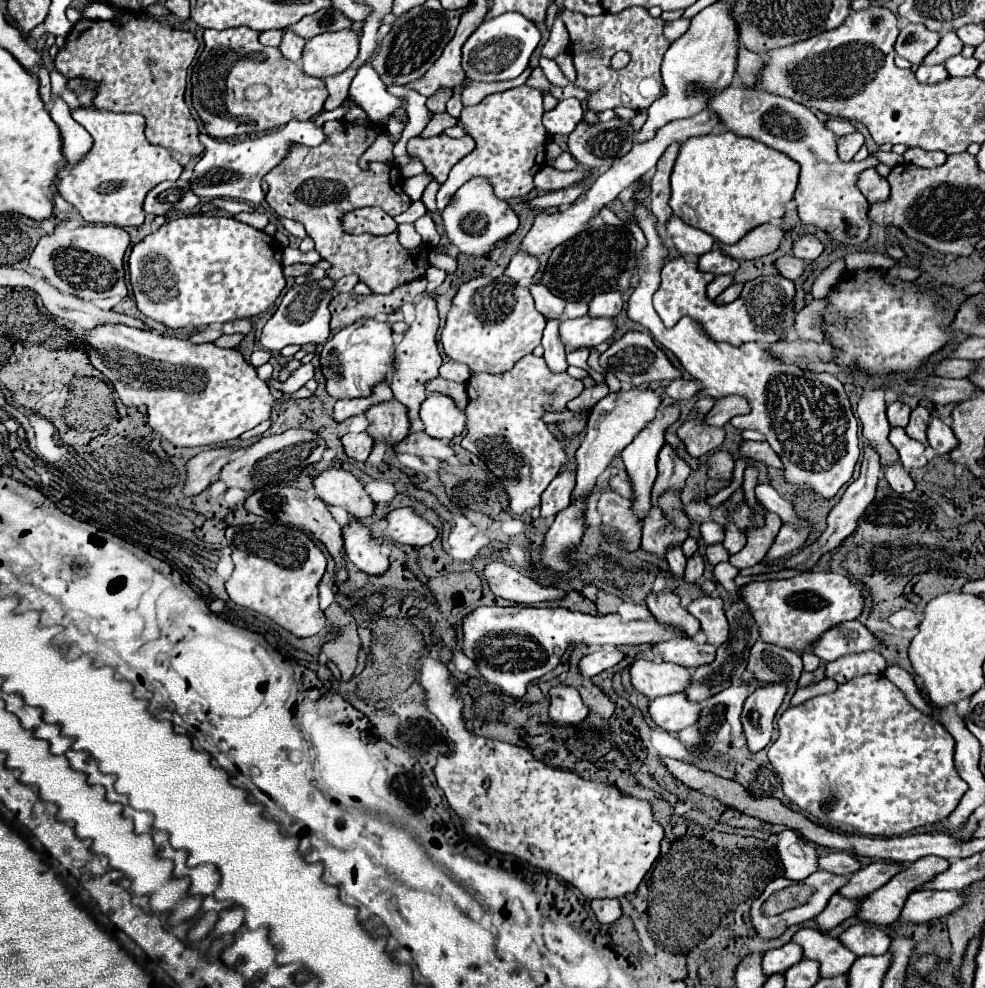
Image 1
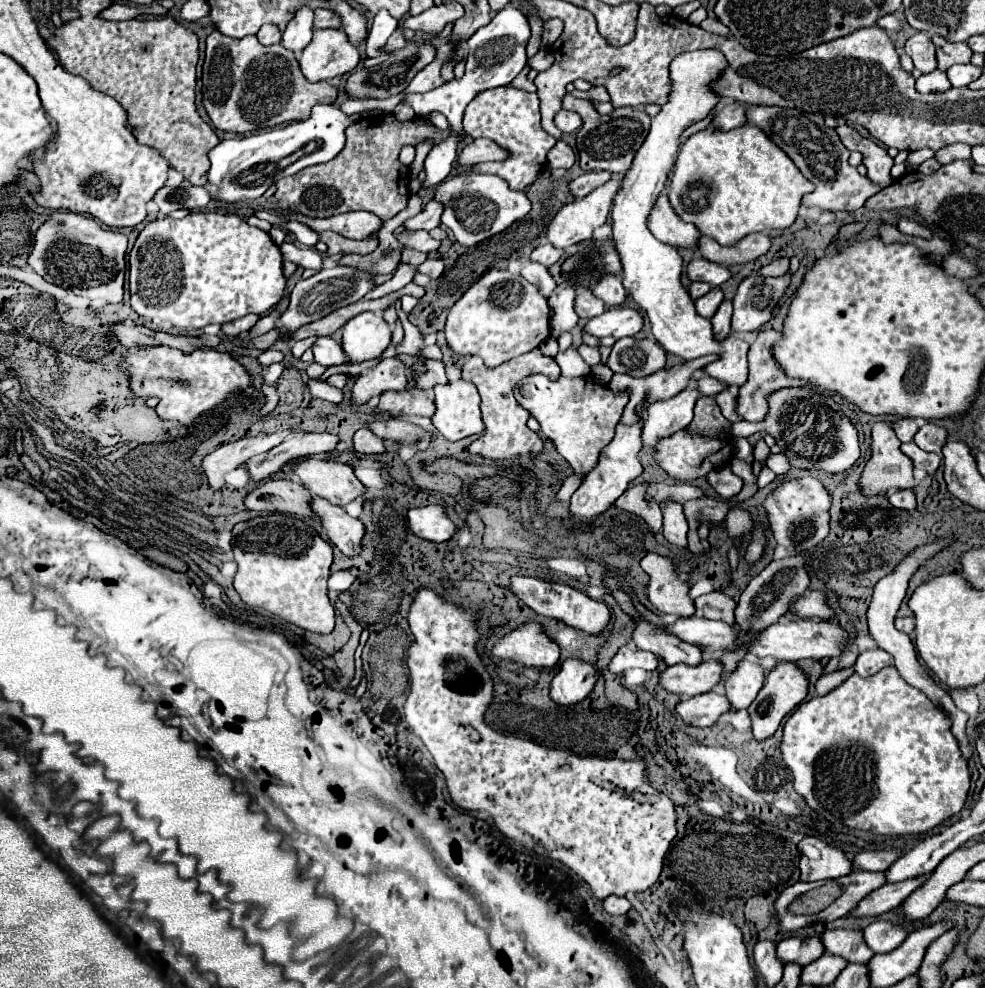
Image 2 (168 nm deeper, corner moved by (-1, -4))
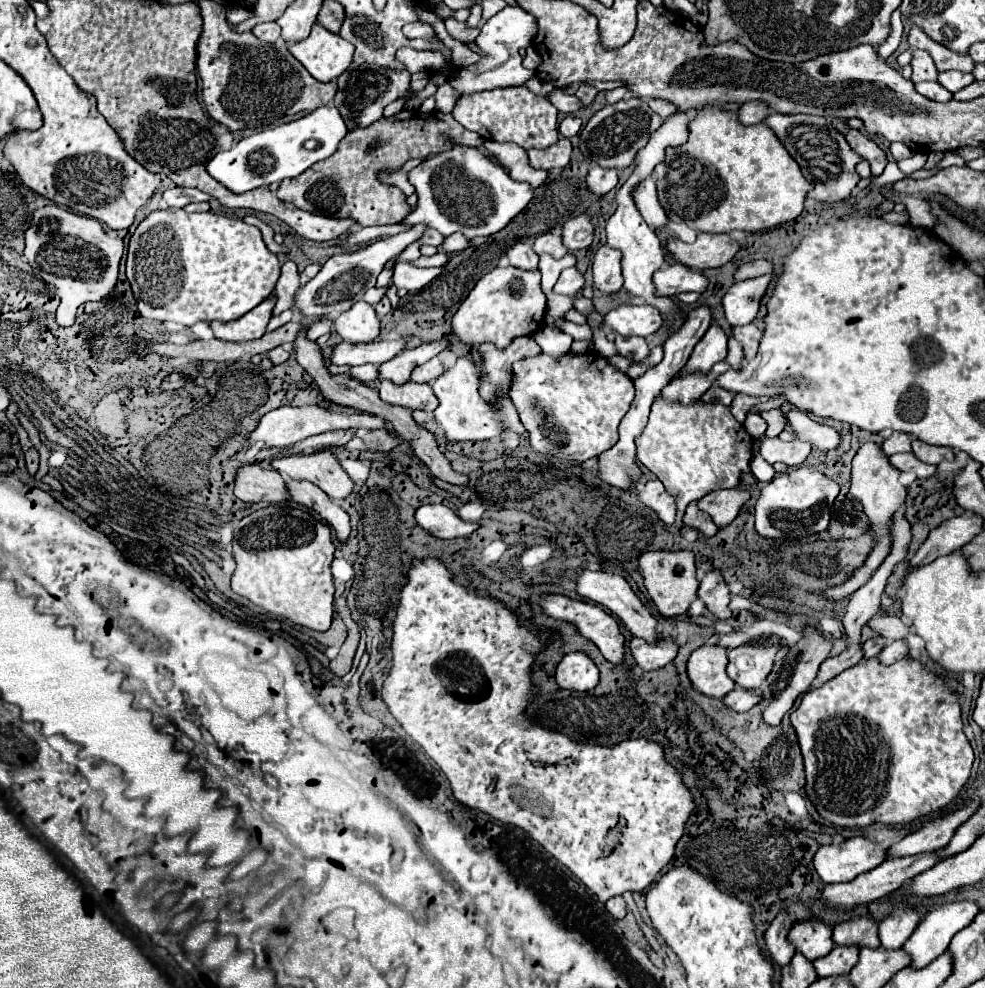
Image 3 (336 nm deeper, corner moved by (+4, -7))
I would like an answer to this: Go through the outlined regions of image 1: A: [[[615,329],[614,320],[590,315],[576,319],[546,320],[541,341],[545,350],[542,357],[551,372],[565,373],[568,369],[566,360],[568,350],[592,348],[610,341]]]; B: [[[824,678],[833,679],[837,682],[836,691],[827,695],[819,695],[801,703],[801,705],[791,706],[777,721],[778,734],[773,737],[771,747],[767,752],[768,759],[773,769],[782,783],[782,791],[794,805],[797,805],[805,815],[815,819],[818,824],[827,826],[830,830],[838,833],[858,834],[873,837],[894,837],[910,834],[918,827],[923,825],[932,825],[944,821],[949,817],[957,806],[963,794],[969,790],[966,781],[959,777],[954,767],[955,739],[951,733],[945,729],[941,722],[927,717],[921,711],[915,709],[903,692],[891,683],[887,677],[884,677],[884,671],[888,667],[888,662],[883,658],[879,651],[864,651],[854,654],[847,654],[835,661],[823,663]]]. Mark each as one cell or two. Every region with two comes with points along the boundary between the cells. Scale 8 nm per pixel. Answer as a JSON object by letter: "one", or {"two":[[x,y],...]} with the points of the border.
{"A":{"two":[[560,320],[557,327],[558,337],[567,350]]},"B":{"two":[[883,674],[863,674],[838,684]]}}

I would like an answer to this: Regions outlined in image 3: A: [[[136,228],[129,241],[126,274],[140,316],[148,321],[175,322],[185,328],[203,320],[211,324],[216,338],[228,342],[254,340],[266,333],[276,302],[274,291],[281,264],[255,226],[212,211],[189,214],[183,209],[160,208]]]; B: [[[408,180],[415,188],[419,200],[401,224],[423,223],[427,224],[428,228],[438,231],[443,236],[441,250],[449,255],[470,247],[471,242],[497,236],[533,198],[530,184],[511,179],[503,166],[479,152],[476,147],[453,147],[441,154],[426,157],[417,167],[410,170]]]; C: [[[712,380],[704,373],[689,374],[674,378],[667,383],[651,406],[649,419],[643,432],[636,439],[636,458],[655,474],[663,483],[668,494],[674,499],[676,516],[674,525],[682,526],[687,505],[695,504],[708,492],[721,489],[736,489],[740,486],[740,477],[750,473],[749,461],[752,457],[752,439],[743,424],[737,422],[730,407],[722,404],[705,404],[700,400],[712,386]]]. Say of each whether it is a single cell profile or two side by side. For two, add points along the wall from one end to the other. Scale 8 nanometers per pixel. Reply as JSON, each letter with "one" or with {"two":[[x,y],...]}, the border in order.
{"A":{"two":[[273,295],[267,297],[236,319],[229,321],[213,320],[210,323]]},"B":{"two":[[443,237],[458,231],[471,241]]},"C":{"two":[[660,396],[682,404],[693,403],[699,400]]}}

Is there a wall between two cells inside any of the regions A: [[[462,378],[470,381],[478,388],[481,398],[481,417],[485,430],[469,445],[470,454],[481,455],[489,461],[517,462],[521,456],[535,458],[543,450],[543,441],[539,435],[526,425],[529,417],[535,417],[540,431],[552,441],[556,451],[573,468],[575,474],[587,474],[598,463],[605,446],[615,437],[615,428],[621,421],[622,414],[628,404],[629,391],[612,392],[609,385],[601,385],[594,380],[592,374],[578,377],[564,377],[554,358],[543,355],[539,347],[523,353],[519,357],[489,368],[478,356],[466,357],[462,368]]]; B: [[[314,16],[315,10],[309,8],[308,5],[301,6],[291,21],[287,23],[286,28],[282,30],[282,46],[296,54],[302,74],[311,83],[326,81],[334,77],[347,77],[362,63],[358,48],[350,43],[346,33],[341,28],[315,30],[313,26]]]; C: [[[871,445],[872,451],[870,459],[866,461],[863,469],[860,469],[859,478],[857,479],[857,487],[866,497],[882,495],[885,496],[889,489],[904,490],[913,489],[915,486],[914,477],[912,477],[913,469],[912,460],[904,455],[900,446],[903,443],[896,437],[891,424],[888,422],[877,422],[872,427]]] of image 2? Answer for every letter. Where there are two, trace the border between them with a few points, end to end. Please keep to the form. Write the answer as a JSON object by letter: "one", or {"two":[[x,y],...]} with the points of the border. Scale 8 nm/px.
{"A":{"two":[[560,375],[551,378],[538,372],[529,373],[514,388],[517,402],[531,416]]},"B":{"two":[[314,29],[309,42],[297,56]]},"C":"one"}

